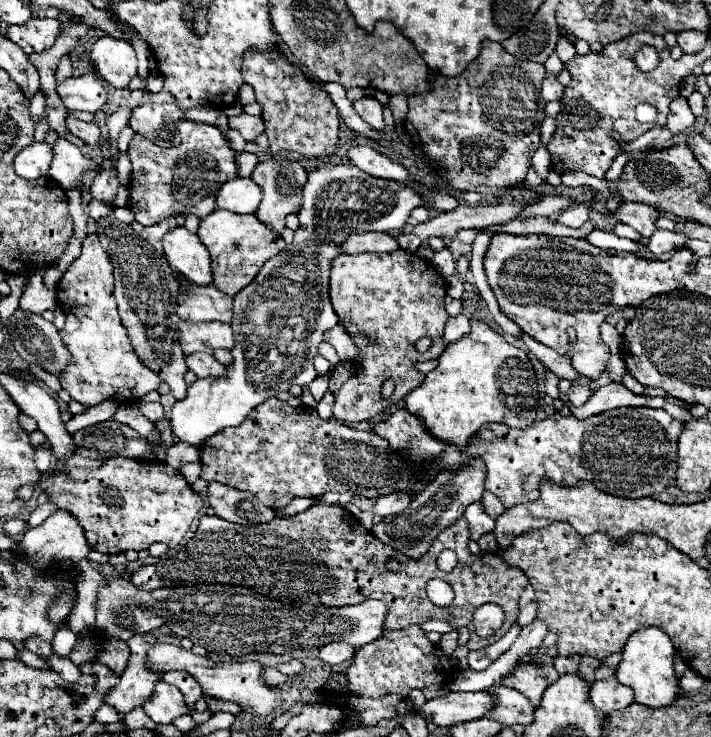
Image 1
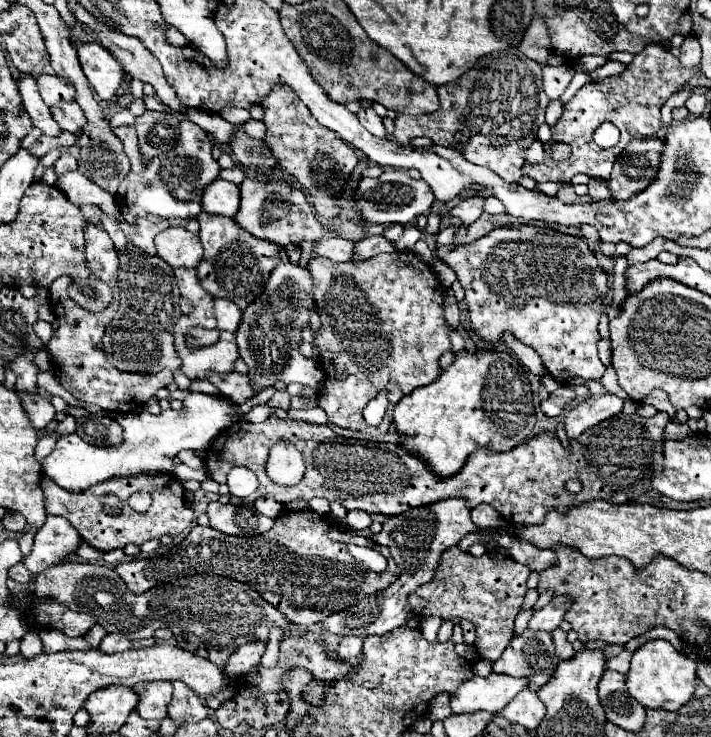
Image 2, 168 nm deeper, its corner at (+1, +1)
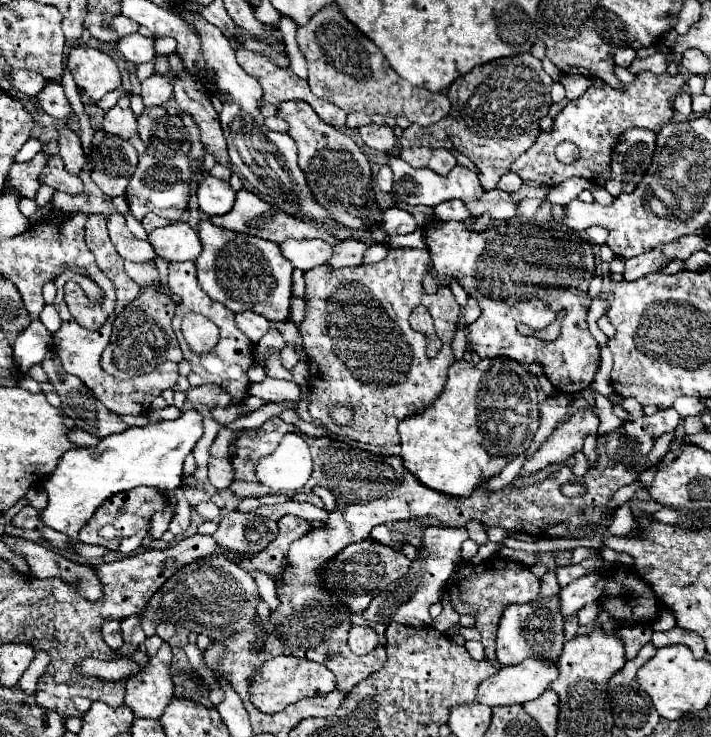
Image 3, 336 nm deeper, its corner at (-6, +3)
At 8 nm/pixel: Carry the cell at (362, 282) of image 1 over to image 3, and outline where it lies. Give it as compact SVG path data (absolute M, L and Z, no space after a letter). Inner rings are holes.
M395 248L389 252L387 258L375 264L361 264L353 268L317 266L305 272L309 304L307 316L299 328L305 340L307 364L311 372L309 414L321 420L331 434L377 446L399 444L397 424L415 410L429 406L429 402L433 402L441 394L447 380L449 364L455 362L451 354L451 342L459 322L461 306L455 302L449 286L441 286L435 294L423 290L423 278L429 274L431 268L433 266L427 250ZM415 306L425 306L433 316L435 332L443 342L435 358L427 356L427 338L409 326L409 314ZM333 406L347 406L353 412L353 422L347 426L339 426L335 420L327 420L327 414Z

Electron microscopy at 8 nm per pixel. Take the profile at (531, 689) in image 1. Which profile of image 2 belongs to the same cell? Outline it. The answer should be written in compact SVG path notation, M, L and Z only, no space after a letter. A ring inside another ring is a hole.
M524 630L512 636L510 646L506 646L504 654L494 662L494 672L516 678L526 676L530 678L530 690L538 690L552 678L556 664L558 656L554 652L552 634Z

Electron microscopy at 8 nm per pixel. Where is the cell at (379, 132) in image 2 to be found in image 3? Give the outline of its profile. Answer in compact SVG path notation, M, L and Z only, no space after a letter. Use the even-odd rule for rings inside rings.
M367 124L359 128L359 136L363 138L363 142L373 148L373 150L381 150L381 152L389 152L393 150L397 138L393 134L391 126L379 126L379 124Z

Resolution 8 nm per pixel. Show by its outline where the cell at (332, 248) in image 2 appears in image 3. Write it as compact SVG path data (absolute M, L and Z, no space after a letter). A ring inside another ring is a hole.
M285 240L285 244L281 244L281 252L285 252L285 258L289 258L291 264L303 272L319 264L327 264L333 256L333 248L323 240Z

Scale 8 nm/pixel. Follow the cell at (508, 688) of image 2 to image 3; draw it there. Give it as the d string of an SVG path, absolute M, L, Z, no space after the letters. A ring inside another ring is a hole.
M525 660L517 666L503 666L495 676L479 684L477 702L491 708L523 704L541 696L555 678L555 664L541 664L539 660Z

